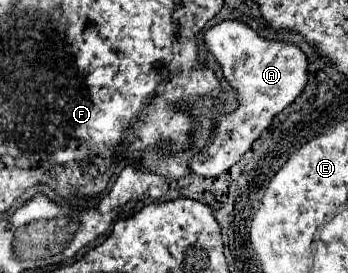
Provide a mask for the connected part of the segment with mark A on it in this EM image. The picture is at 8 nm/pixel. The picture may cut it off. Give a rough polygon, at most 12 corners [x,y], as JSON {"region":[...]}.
{"region":[[241,21],[203,35],[237,109],[191,157],[225,173],[307,85],[307,57]]}

